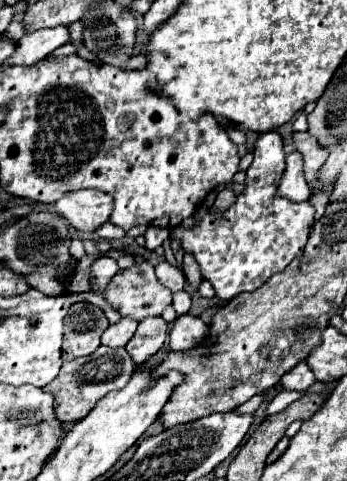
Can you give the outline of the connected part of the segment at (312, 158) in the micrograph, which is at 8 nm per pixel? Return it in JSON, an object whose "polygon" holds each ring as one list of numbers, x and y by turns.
{"polygon":[[295,132,293,142,295,142,295,148,301,150,301,154,303,154,305,178,307,178,309,188,313,188,315,180,319,178,319,172,321,172,325,160,327,160,327,156,329,156,329,152,309,132]]}

